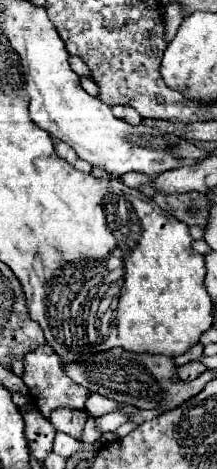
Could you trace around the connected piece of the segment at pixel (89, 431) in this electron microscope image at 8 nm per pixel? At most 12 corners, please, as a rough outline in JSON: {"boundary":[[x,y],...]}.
{"boundary":[[90,417],[83,428],[81,442],[93,444],[101,438]]}

